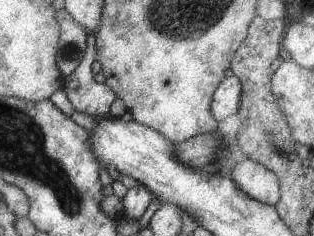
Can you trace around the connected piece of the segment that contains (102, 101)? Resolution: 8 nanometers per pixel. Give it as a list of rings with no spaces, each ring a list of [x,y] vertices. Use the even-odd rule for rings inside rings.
[[[89,35],[85,57],[78,68],[64,78],[64,89],[76,111],[84,112],[93,119],[104,118],[110,112],[117,94],[106,83],[96,82],[92,64],[97,60],[97,35]]]

